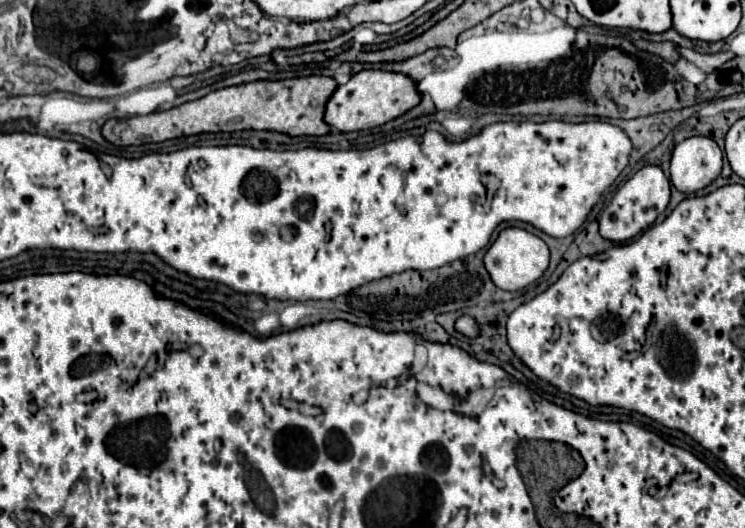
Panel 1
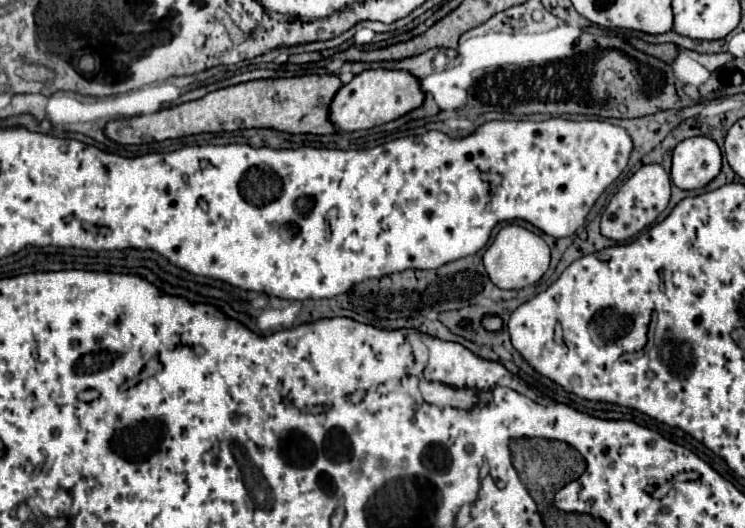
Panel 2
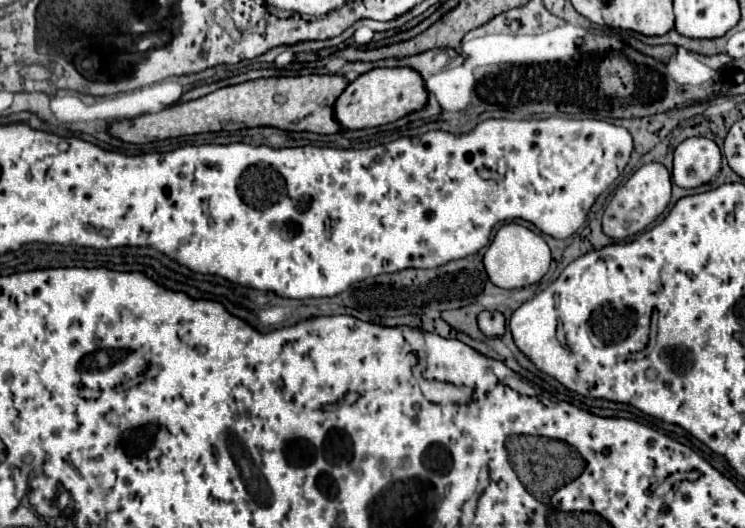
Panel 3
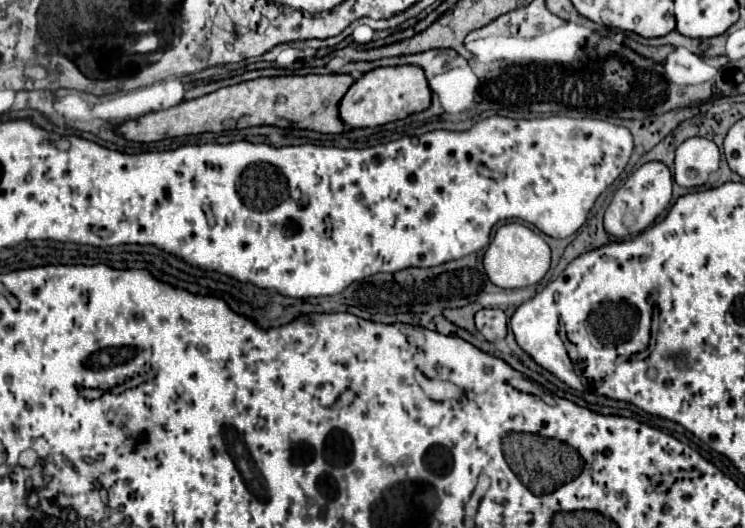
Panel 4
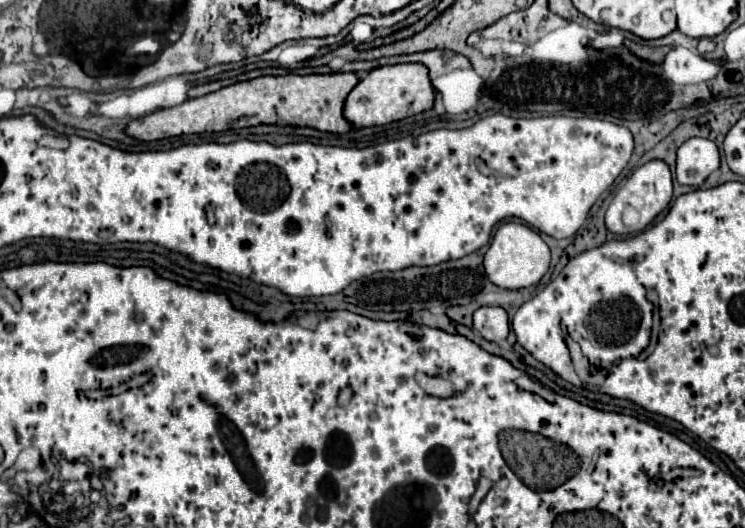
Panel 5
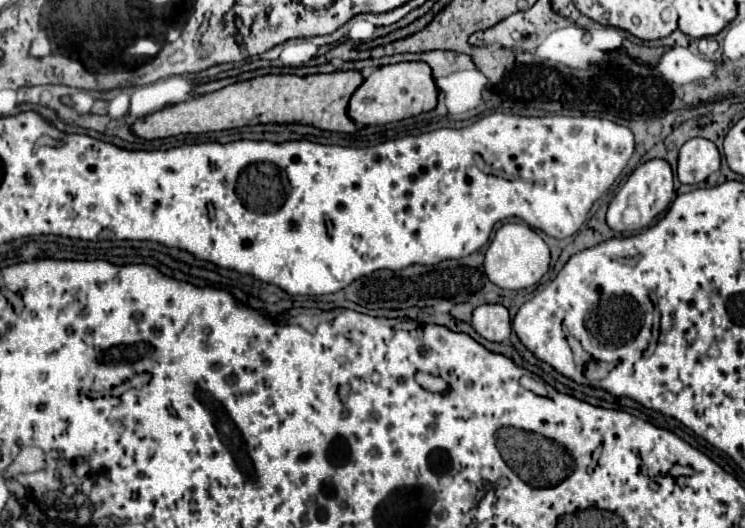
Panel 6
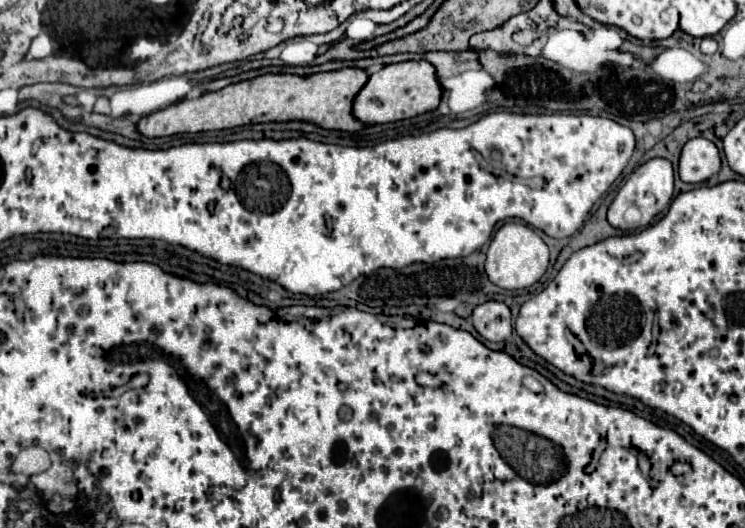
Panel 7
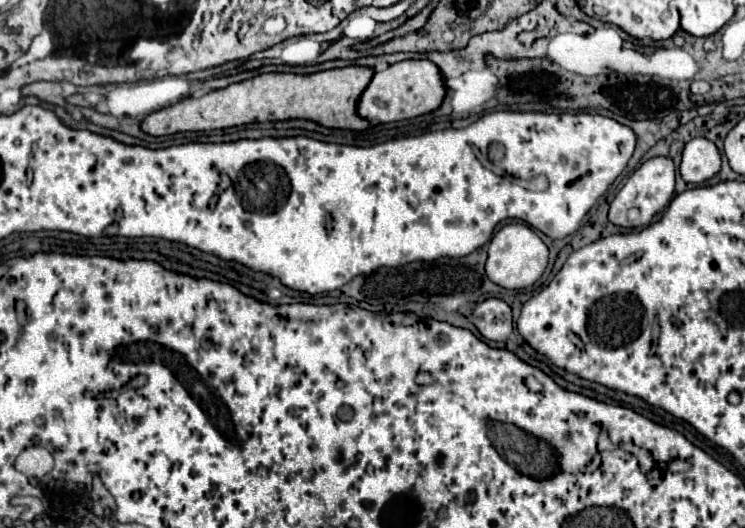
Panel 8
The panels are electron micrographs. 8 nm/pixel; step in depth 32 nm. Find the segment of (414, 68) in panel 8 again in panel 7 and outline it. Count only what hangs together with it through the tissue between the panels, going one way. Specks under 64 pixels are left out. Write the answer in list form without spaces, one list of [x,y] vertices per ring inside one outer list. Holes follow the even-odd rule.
[[[400,62],[384,66],[382,70],[368,76],[368,82],[362,86],[354,98],[354,118],[362,124],[386,124],[412,118],[430,110],[436,110],[440,102],[442,88],[436,78],[436,70],[430,62]]]

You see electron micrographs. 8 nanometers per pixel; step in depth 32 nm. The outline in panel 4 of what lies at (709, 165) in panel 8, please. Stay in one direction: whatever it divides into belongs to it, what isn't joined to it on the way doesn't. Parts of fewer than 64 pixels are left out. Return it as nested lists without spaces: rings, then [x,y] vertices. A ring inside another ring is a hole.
[[[688,138],[676,148],[674,182],[678,186],[702,186],[720,166],[720,150],[708,138]]]

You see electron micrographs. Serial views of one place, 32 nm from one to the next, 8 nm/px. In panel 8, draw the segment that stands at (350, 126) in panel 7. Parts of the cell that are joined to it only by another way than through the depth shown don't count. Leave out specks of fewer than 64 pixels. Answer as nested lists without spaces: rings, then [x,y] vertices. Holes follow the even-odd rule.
[[[346,66],[326,72],[316,72],[308,76],[270,72],[260,74],[252,80],[230,84],[222,90],[208,92],[200,98],[184,98],[168,108],[148,114],[140,128],[150,136],[166,136],[176,132],[200,132],[200,130],[218,130],[232,128],[250,122],[272,122],[272,120],[290,120],[302,118],[318,122],[326,128],[340,130],[366,130],[370,122],[362,120],[356,114],[356,104],[364,88],[372,80],[372,70],[364,66]]]

